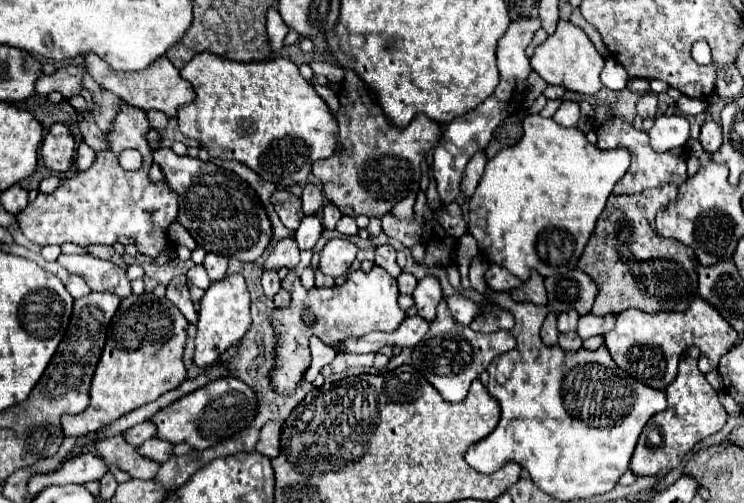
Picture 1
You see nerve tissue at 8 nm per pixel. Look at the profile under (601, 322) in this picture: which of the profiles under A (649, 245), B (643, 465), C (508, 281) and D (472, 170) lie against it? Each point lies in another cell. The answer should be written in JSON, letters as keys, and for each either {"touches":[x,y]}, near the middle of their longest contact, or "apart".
{"A":{"touches":[602,315]},"B":"apart","C":"apart","D":"apart"}

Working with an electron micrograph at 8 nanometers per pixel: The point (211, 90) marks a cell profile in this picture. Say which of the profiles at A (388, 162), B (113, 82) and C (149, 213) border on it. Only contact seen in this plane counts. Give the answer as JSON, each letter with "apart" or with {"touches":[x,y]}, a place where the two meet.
{"A":{"touches":[318,159]},"B":{"touches":[191,87]},"C":"apart"}

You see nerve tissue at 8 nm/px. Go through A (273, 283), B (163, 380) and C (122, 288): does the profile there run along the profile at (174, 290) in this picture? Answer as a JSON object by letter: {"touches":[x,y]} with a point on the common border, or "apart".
{"A":"apart","B":{"touches":[177,308]},"C":"apart"}

